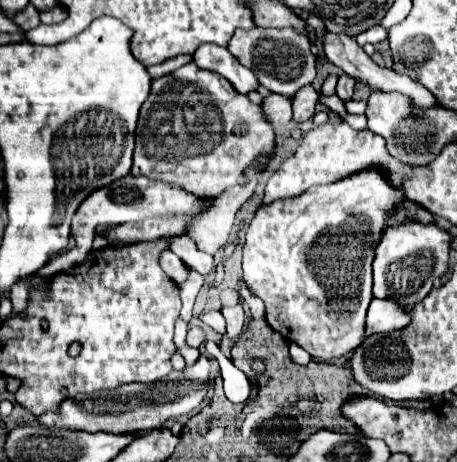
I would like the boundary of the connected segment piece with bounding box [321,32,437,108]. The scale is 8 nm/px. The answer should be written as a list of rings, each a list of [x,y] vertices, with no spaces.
[[[325,32],[321,36],[321,44],[323,44],[323,50],[325,50],[325,56],[329,62],[333,62],[335,66],[339,66],[345,74],[365,82],[367,86],[371,86],[373,90],[383,90],[383,92],[401,92],[401,94],[407,94],[411,96],[413,100],[413,108],[431,108],[431,106],[437,106],[437,102],[433,100],[433,94],[425,88],[421,88],[421,84],[413,82],[409,76],[405,74],[397,74],[393,72],[391,68],[379,68],[367,54],[365,50],[355,42],[355,38],[347,36],[347,34],[333,34],[333,32]]]

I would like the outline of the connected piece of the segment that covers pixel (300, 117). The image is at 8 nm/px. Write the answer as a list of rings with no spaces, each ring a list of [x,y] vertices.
[[[311,84],[301,88],[301,92],[297,92],[293,96],[293,122],[297,122],[297,124],[309,122],[315,114],[317,98],[319,98],[319,94]]]

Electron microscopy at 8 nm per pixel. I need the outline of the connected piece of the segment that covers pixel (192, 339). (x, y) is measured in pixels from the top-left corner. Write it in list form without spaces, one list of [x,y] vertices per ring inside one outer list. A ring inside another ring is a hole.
[[[190,327],[187,333],[187,344],[190,347],[194,348],[201,348],[203,342],[205,340],[205,333],[204,331],[199,327]]]

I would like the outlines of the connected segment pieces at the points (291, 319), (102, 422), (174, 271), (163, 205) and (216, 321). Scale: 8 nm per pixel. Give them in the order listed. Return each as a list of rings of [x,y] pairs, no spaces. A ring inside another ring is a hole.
[[[365,170],[337,184],[309,188],[297,200],[281,200],[259,208],[245,230],[243,279],[247,288],[265,302],[267,324],[285,340],[305,348],[319,362],[329,362],[357,350],[365,340],[365,314],[373,300],[371,262],[377,238],[401,198],[401,192],[381,172]]]
[[[201,356],[187,370],[173,370],[165,376],[165,380],[157,380],[153,384],[125,384],[115,390],[81,394],[77,400],[65,400],[61,404],[61,414],[39,416],[39,422],[47,428],[89,428],[89,432],[147,432],[161,428],[171,418],[181,418],[195,410],[205,400],[211,382],[209,358]]]
[[[163,252],[161,254],[161,268],[177,282],[183,284],[189,278],[189,270],[185,268],[185,264],[173,254],[173,252]]]
[[[125,176],[117,180],[115,184],[109,184],[105,188],[99,188],[87,200],[79,206],[79,210],[73,216],[73,236],[75,236],[75,246],[67,252],[63,252],[57,258],[51,258],[45,268],[41,268],[37,274],[39,276],[53,276],[67,268],[73,267],[73,264],[81,264],[85,256],[91,252],[91,242],[97,234],[99,226],[117,226],[129,220],[139,220],[147,216],[173,216],[173,214],[187,214],[187,216],[197,216],[203,210],[207,210],[213,204],[215,198],[207,196],[197,196],[187,192],[181,184],[175,182],[163,182],[163,180],[151,180],[151,178],[135,178],[135,176]]]
[[[220,311],[213,313],[200,314],[199,318],[202,322],[210,326],[213,330],[221,335],[226,334],[226,322]]]

